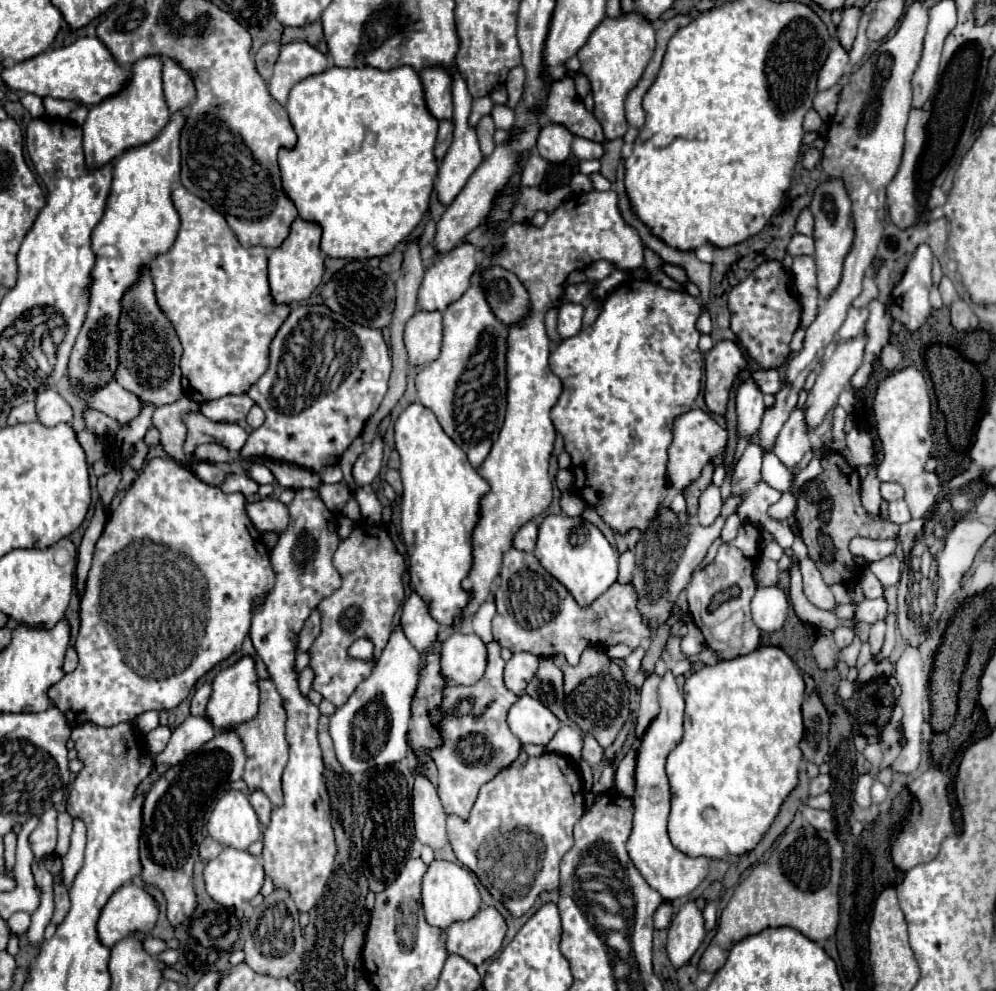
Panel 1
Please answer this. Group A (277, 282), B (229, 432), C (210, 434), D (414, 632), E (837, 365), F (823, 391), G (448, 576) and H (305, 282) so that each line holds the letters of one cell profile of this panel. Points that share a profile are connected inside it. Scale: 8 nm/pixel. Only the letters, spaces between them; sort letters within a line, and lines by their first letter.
A H
B C
D
E F
G

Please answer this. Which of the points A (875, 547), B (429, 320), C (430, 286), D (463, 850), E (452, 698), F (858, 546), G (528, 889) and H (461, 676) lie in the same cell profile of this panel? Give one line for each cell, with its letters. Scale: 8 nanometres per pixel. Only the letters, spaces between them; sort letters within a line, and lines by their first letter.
A F
B
C
D G
E
H

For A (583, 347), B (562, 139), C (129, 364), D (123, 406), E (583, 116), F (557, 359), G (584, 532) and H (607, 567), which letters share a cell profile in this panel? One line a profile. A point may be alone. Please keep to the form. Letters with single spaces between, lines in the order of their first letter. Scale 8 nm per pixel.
A F
B
C
D
E
G H

